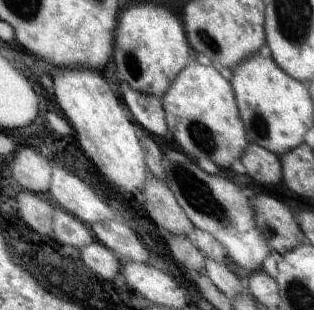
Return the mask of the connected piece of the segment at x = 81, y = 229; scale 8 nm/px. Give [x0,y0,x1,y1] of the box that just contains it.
[52,208,96,248]

